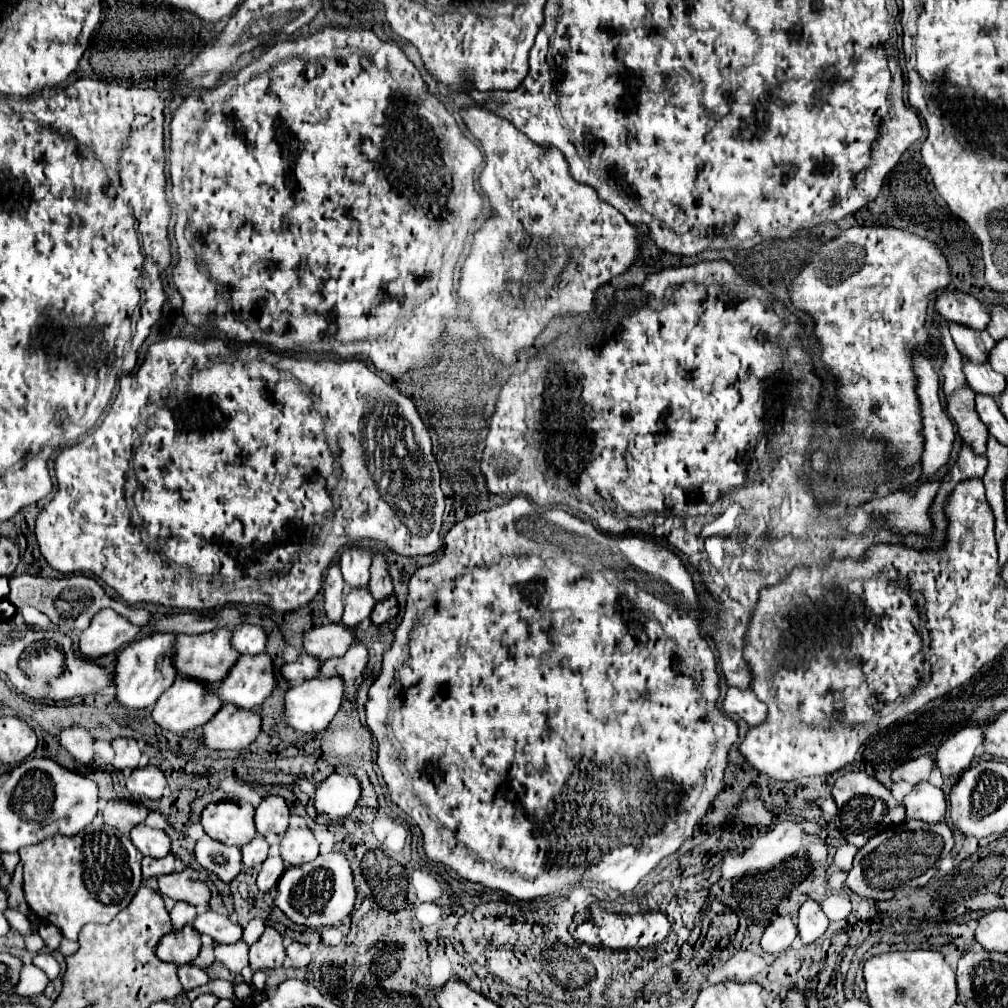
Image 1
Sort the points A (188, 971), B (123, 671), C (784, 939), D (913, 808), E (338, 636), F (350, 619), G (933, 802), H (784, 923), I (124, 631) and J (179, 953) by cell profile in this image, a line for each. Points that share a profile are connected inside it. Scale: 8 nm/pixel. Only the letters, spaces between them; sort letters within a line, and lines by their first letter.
A
B
C H
D G
E
F
I
J

